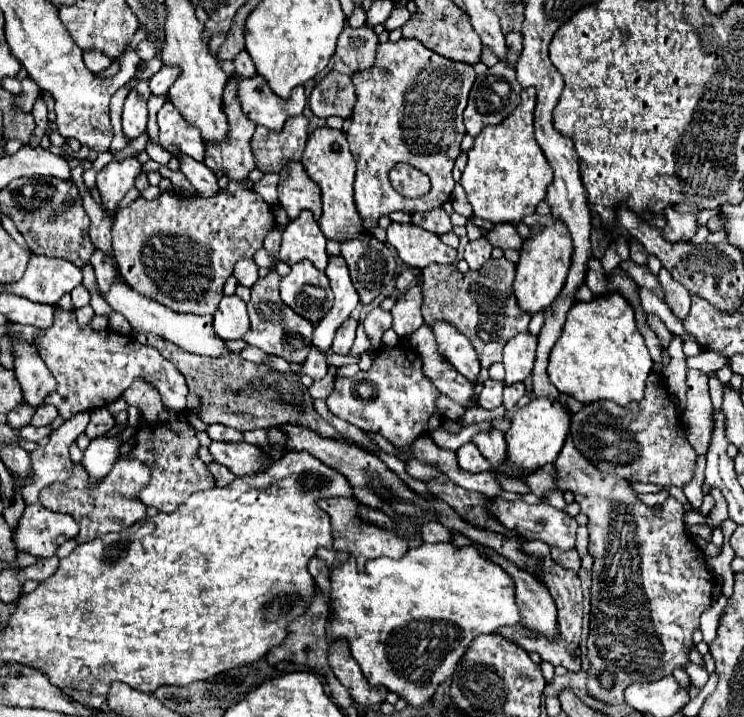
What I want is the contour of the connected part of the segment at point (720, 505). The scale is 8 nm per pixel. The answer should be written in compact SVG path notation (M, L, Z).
M712 488L712 490L710 490L710 494L714 496L716 504L714 504L714 508L712 508L712 512L710 512L710 516L708 516L706 524L710 524L710 526L718 528L724 520L728 519L728 507L726 500L724 500L724 496L722 496L722 492L720 492L718 488Z

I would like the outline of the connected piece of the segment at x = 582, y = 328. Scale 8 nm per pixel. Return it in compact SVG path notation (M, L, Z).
M614 292L592 302L576 302L564 324L564 332L550 352L550 382L558 392L582 404L610 400L620 406L638 402L644 396L644 382L652 370L652 358L636 328L634 308Z

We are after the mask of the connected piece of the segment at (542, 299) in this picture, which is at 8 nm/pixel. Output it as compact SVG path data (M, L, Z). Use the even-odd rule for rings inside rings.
M560 220L546 222L546 226L542 226L542 230L534 238L524 242L520 252L520 262L516 266L516 278L514 278L514 296L522 312L534 316L556 300L556 296L560 294L566 282L570 258L572 258L570 232Z

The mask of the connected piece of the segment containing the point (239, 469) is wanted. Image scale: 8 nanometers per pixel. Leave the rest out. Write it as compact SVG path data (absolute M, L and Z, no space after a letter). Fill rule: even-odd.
M212 442L210 454L216 462L226 466L236 476L250 476L264 472L270 468L272 460L262 460L262 452L258 452L256 446L250 446L248 442L230 444L230 442Z

